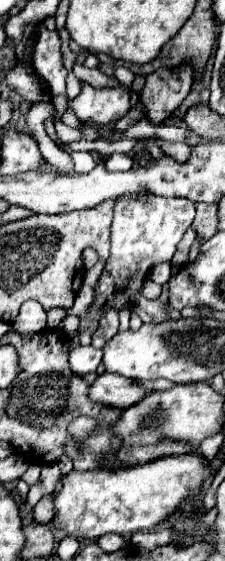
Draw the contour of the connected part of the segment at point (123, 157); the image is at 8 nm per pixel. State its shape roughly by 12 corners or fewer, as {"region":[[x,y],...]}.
{"region":[[112,154],[106,160],[108,170],[126,172],[132,168],[128,154]]}

